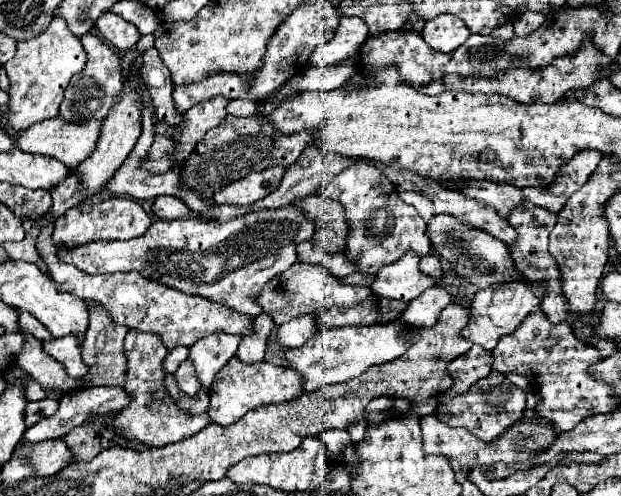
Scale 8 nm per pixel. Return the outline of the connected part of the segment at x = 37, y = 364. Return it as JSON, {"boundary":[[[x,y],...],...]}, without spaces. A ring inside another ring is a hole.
{"boundary":[[[24,335],[24,337],[26,337],[24,351],[16,361],[16,365],[20,369],[30,373],[46,389],[64,391],[64,393],[72,393],[72,391],[80,389],[78,379],[68,377],[64,367],[42,351],[42,343],[36,337],[32,337],[32,335]]]}

